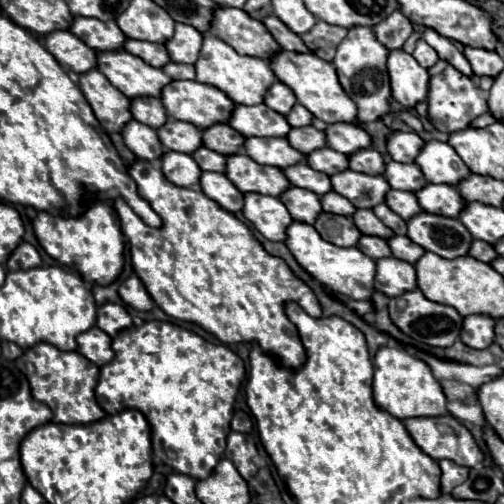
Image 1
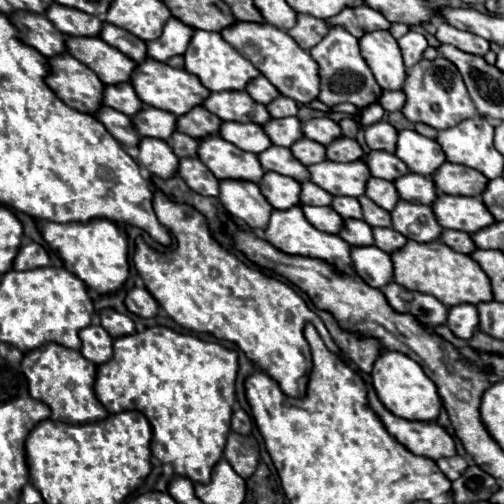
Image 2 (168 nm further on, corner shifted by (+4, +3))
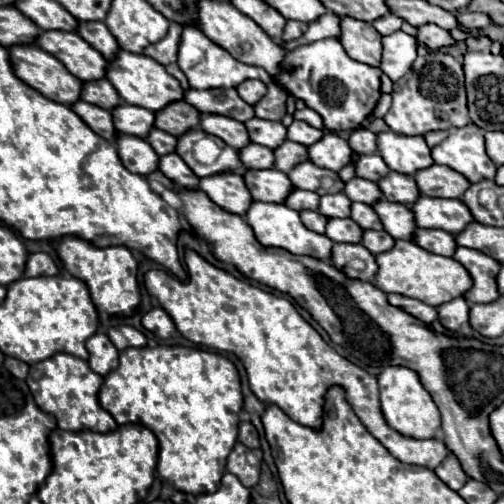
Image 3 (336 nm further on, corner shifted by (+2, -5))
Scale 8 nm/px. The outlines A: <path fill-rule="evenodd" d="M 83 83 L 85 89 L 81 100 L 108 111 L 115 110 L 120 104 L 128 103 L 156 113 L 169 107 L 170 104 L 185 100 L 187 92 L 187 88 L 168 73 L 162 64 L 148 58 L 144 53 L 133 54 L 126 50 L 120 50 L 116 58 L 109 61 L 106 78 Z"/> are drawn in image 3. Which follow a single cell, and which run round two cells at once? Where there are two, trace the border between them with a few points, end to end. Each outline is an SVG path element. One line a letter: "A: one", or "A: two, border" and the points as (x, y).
A: two, border (105, 78), (113, 86), (123, 102)

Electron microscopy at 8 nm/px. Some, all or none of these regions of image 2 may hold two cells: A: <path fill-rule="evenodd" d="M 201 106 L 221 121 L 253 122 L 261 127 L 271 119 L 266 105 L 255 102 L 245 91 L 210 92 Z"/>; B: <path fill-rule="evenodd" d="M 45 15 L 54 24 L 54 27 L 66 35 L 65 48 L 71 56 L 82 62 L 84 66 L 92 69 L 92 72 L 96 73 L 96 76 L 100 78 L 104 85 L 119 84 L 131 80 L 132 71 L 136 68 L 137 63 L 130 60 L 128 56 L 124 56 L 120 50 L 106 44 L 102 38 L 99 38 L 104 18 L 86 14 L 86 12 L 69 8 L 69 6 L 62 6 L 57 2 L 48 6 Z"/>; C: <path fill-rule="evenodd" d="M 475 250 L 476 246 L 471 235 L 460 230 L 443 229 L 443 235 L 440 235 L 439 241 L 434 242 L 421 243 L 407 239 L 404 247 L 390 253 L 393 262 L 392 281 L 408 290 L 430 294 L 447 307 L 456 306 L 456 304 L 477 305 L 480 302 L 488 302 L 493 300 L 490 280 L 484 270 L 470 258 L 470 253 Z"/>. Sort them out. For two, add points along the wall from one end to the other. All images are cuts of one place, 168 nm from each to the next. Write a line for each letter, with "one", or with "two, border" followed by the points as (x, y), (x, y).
A: one
B: two, border (66, 35), (82, 35), (98, 36)
C: two, border (438, 241), (445, 243), (455, 251), (469, 255)

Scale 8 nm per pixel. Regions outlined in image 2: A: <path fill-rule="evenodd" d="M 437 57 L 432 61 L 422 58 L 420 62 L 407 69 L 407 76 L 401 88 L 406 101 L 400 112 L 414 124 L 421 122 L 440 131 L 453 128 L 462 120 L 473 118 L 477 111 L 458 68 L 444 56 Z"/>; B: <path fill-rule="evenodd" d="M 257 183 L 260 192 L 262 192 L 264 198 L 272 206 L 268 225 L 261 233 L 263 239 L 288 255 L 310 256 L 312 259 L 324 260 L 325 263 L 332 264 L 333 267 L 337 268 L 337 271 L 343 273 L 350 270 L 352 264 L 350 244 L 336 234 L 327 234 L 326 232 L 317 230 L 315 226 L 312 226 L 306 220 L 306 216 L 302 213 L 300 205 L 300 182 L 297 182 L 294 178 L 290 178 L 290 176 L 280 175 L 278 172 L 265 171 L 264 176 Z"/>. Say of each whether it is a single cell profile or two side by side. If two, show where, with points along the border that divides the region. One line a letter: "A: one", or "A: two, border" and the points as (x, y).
A: one
B: two, border (299, 205), (292, 205), (286, 209), (272, 209)

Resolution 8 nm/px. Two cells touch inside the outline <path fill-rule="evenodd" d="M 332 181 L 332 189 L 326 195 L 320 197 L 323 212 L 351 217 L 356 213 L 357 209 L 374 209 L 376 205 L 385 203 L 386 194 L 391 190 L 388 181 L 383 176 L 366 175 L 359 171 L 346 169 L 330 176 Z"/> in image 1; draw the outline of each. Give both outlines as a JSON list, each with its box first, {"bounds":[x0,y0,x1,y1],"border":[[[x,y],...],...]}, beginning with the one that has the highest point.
[{"bounds":[330,169,391,209],"border":[[[346,169],[330,176],[332,189],[342,195],[357,209],[374,209],[385,203],[386,194],[391,190],[383,176],[366,175]]]},{"bounds":[320,190,357,218],"border":[[[334,190],[326,193],[326,195],[322,195],[320,201],[323,212],[352,218],[352,215],[357,211],[357,207],[354,207],[352,203],[345,197],[342,197],[342,195],[336,194]]]}]

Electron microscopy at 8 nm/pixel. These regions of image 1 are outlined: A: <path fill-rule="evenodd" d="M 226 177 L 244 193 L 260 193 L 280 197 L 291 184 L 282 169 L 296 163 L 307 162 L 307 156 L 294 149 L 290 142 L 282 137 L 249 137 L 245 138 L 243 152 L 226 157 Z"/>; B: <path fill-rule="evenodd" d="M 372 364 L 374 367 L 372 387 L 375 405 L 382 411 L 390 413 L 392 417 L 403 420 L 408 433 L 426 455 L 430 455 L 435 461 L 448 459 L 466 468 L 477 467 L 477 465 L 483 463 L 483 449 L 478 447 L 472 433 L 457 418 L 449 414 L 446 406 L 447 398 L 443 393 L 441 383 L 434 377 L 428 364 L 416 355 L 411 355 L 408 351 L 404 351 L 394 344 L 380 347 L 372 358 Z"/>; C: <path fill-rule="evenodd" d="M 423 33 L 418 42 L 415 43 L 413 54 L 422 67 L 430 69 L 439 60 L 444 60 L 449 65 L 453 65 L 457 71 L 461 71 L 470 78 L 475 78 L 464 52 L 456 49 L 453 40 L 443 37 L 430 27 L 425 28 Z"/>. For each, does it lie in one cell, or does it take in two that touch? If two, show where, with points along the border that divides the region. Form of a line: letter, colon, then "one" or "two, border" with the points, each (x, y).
A: two, border (243, 152), (260, 164), (278, 166), (281, 169)
B: two, border (448, 414), (408, 417), (403, 420)
C: two, border (421, 38), (435, 51), (440, 59)

